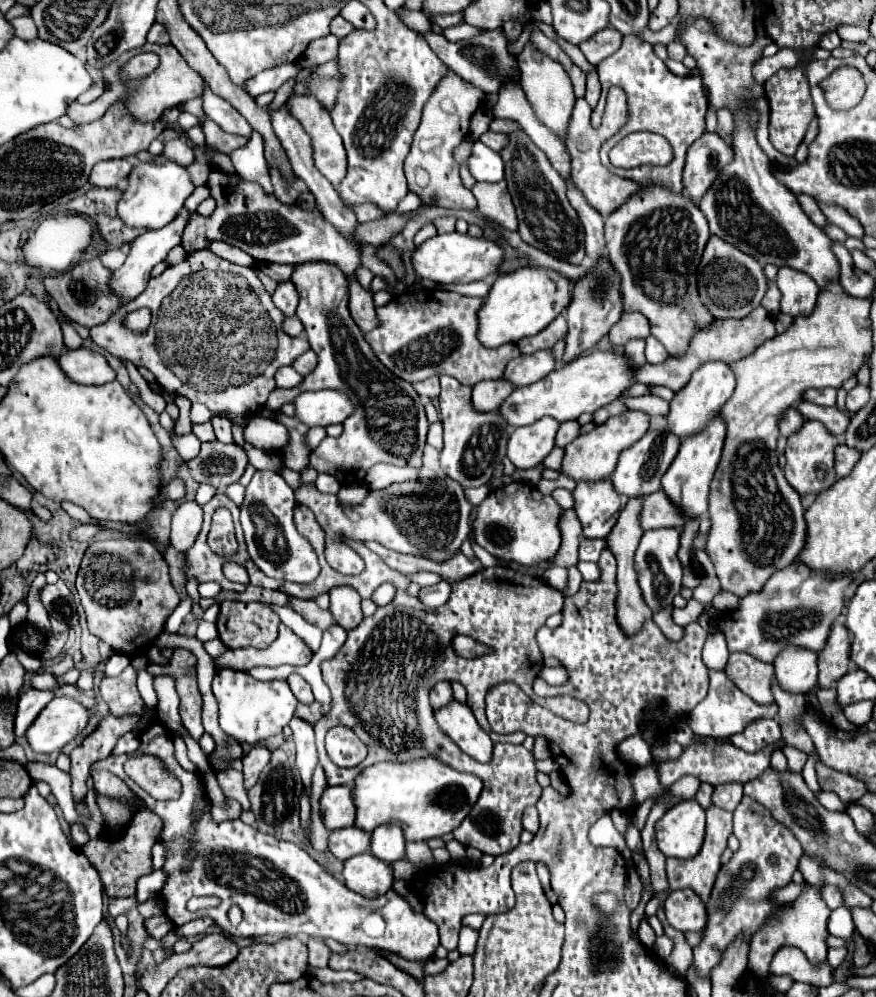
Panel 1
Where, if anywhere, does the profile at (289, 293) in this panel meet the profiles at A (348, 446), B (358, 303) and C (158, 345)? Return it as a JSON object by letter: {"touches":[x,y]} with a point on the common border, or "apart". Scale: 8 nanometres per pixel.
{"A":{"touches":[297,293]},"B":"apart","C":{"touches":[277,306]}}

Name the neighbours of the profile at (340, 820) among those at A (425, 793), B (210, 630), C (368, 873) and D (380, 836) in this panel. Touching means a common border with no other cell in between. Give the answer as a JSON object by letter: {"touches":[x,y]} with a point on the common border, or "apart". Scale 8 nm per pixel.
{"A":{"touches":[354,803]},"B":"apart","C":"apart","D":"apart"}

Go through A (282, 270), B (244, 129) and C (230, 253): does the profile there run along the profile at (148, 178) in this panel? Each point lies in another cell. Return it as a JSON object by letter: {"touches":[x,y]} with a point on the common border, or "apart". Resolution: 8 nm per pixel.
{"A":"apart","B":"apart","C":"apart"}

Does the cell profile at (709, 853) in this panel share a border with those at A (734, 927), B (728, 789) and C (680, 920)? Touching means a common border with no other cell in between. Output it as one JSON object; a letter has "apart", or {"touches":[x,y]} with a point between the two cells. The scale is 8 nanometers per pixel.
{"A":{"touches":[713,884]},"B":{"touches":[721,808]},"C":{"touches":[693,891]}}

